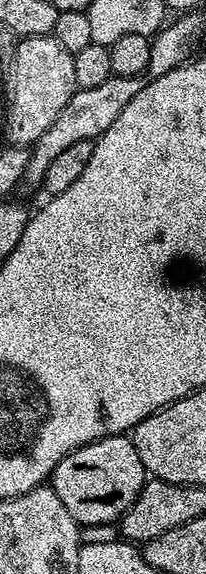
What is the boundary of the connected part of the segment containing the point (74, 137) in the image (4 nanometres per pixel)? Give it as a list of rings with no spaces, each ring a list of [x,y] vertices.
[[[111,76],[108,80],[104,80],[104,84],[99,84],[96,88],[75,90],[72,100],[68,100],[68,104],[64,104],[60,116],[56,116],[56,121],[48,127],[44,136],[40,136],[40,140],[34,142],[24,177],[25,185],[41,187],[44,172],[48,172],[48,164],[52,164],[52,160],[56,160],[56,156],[60,156],[60,152],[66,151],[72,144],[97,140],[101,134],[108,132],[108,128],[112,128],[116,116],[120,116],[120,112],[124,112],[124,108],[132,101],[132,96],[136,96],[136,92],[140,92],[143,85],[141,77]]]

